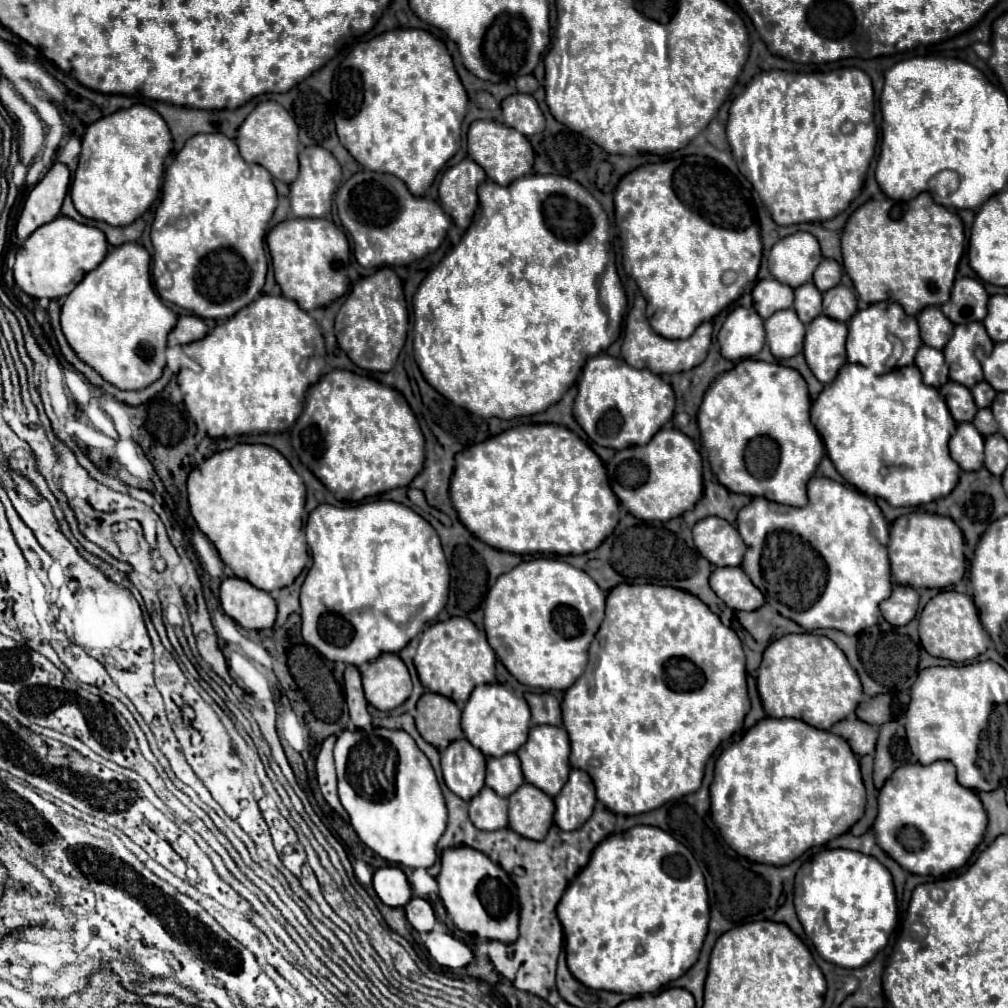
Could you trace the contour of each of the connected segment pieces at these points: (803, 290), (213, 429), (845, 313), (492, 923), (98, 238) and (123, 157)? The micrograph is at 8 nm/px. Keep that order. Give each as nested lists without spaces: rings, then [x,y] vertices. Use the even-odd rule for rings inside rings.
[[[806,282],[798,286],[796,300],[794,300],[794,310],[798,312],[798,318],[808,324],[812,322],[818,314],[822,314],[822,292],[814,286],[814,282]]]
[[[262,294],[250,306],[242,308],[232,318],[218,324],[204,338],[184,344],[182,350],[202,366],[200,374],[184,368],[176,376],[184,394],[186,410],[194,418],[198,428],[206,430],[212,438],[254,432],[282,432],[290,428],[304,408],[302,404],[306,398],[306,390],[314,382],[318,382],[326,356],[322,332],[318,324],[308,316],[308,312],[304,312],[294,300],[272,294]]]
[[[838,284],[824,292],[824,314],[838,320],[848,322],[856,312],[856,296],[850,288]]]
[[[470,846],[446,848],[440,860],[442,868],[436,880],[440,898],[454,924],[464,932],[478,934],[486,940],[514,942],[514,938],[518,938],[518,892],[502,866]]]
[[[58,216],[54,222],[40,226],[30,234],[30,238],[18,248],[13,276],[16,284],[34,298],[50,298],[58,300],[90,272],[94,270],[106,256],[108,242],[102,230],[96,226],[78,224],[68,216]]]
[[[134,104],[90,124],[82,138],[82,156],[70,190],[76,210],[112,226],[134,222],[158,198],[164,158],[170,150],[172,136],[164,118],[144,104]]]

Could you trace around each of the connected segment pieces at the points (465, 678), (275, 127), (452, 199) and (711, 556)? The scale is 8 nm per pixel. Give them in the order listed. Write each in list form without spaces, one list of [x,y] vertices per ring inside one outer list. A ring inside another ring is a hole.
[[[454,616],[444,622],[436,622],[428,630],[424,630],[414,656],[414,666],[426,690],[442,694],[456,704],[464,704],[474,686],[494,682],[496,654],[490,648],[486,636],[480,634],[480,630],[472,624],[472,620]]]
[[[260,102],[238,128],[236,144],[246,162],[262,164],[274,178],[290,184],[298,176],[298,126],[278,102]]]
[[[464,158],[460,164],[448,168],[440,178],[438,194],[442,208],[462,230],[466,230],[472,222],[478,206],[476,188],[484,180],[484,170],[470,158]]]
[[[702,518],[696,522],[692,534],[698,552],[714,566],[740,566],[746,544],[742,542],[738,530],[724,518]]]

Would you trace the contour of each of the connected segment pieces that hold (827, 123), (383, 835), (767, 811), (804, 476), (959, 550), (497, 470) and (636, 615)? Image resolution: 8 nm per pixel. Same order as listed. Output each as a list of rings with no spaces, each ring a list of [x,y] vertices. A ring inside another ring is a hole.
[[[860,68],[834,72],[784,72],[768,70],[756,74],[744,92],[732,100],[726,136],[732,156],[756,188],[762,202],[780,226],[800,222],[824,222],[840,214],[858,194],[876,148],[876,126],[872,120],[874,90],[868,74]]]
[[[372,728],[372,730],[344,730],[336,738],[334,762],[338,776],[338,796],[350,816],[350,824],[360,840],[388,862],[408,868],[430,868],[436,862],[436,844],[446,830],[446,804],[426,754],[416,746],[412,736],[404,730]]]
[[[770,716],[746,730],[738,744],[722,752],[716,762],[710,798],[712,820],[722,832],[726,844],[752,862],[774,866],[786,866],[812,846],[826,844],[838,834],[848,832],[850,826],[864,814],[866,806],[866,790],[858,756],[850,750],[844,738],[808,726],[802,720]]]
[[[740,360],[706,390],[698,408],[698,428],[710,468],[730,492],[806,506],[806,482],[822,460],[824,444],[810,426],[808,386],[798,370],[776,362]]]
[[[912,512],[900,516],[892,522],[888,554],[892,564],[892,574],[898,584],[914,586],[914,588],[946,588],[962,580],[966,572],[964,558],[964,536],[958,526],[954,526],[952,518],[940,514]]]
[[[520,424],[498,436],[492,436],[480,444],[466,448],[456,458],[456,470],[454,470],[454,476],[450,482],[450,498],[452,498],[452,504],[454,504],[462,524],[476,538],[480,538],[482,542],[486,542],[492,548],[512,552],[512,554],[560,554],[560,556],[586,554],[590,550],[596,550],[602,544],[602,540],[614,532],[614,528],[618,524],[618,514],[620,514],[620,502],[608,484],[606,470],[604,470],[598,454],[584,440],[580,440],[572,430],[568,430],[566,426],[560,426],[560,424]]]
[[[618,584],[608,592],[606,598],[606,618],[600,626],[600,630],[594,636],[594,642],[590,644],[588,650],[588,666],[586,672],[566,690],[564,702],[562,702],[562,718],[564,718],[564,730],[570,736],[572,744],[572,754],[570,754],[570,764],[572,768],[584,770],[590,774],[594,786],[596,786],[596,796],[598,800],[614,814],[642,814],[660,808],[662,804],[676,800],[680,796],[692,794],[700,788],[702,776],[706,762],[714,754],[714,750],[728,740],[736,730],[742,728],[744,716],[750,710],[750,700],[748,700],[748,690],[746,690],[746,656],[742,650],[742,642],[736,636],[736,632],[728,626],[722,624],[722,620],[694,594],[676,590],[672,586],[664,588],[646,588],[646,584]]]

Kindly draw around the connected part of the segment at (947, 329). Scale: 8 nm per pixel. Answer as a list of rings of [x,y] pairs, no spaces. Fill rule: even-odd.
[[[928,306],[916,316],[916,320],[918,320],[922,342],[926,346],[934,346],[940,350],[950,340],[954,324],[942,314],[938,306]]]

